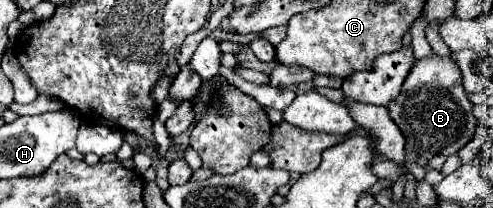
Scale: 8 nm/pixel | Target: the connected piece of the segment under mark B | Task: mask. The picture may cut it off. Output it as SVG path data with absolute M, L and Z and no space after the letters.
M433 53L415 61L411 67L399 97L387 105L391 119L407 139L405 153L411 159L429 161L435 155L449 157L473 139L477 131L477 119L473 115L473 103L469 101L461 83L461 69L451 57Z

